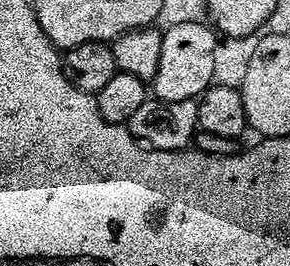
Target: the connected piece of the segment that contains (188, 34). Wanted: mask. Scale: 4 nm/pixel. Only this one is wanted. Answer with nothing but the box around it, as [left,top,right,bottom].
[151,22,219,102]

